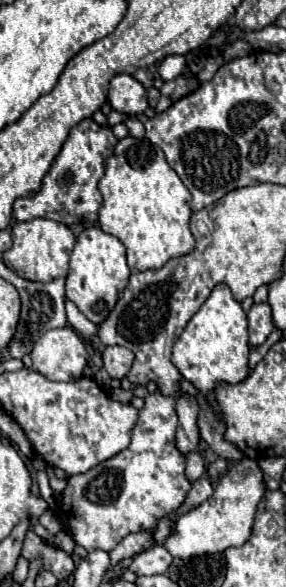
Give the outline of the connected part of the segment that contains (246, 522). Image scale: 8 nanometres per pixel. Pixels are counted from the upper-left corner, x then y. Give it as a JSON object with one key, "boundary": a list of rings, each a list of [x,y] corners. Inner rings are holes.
{"boundary":[[[243,458],[235,462],[227,470],[227,474],[219,478],[219,484],[211,494],[211,498],[177,520],[175,534],[169,536],[169,540],[165,542],[165,548],[175,558],[193,558],[201,554],[225,552],[229,546],[233,548],[243,546],[249,540],[255,516],[257,516],[257,506],[265,492],[267,488],[265,488],[263,472],[259,464],[251,458]]]}

